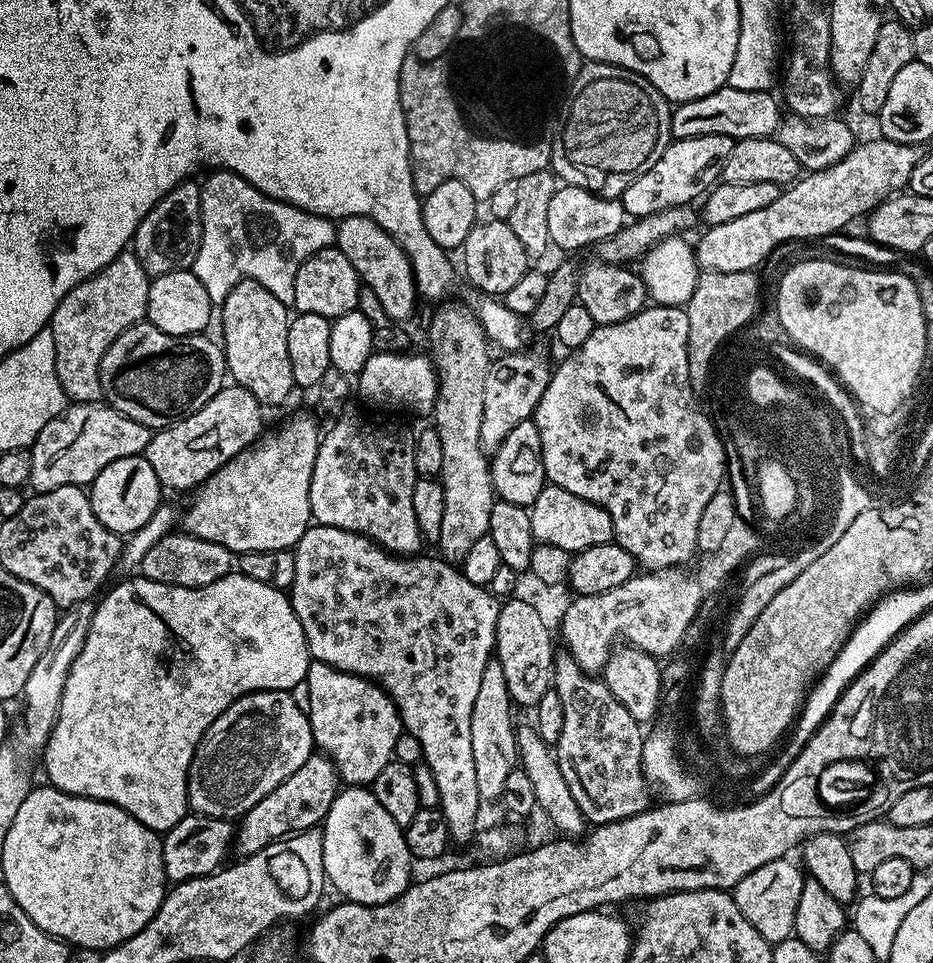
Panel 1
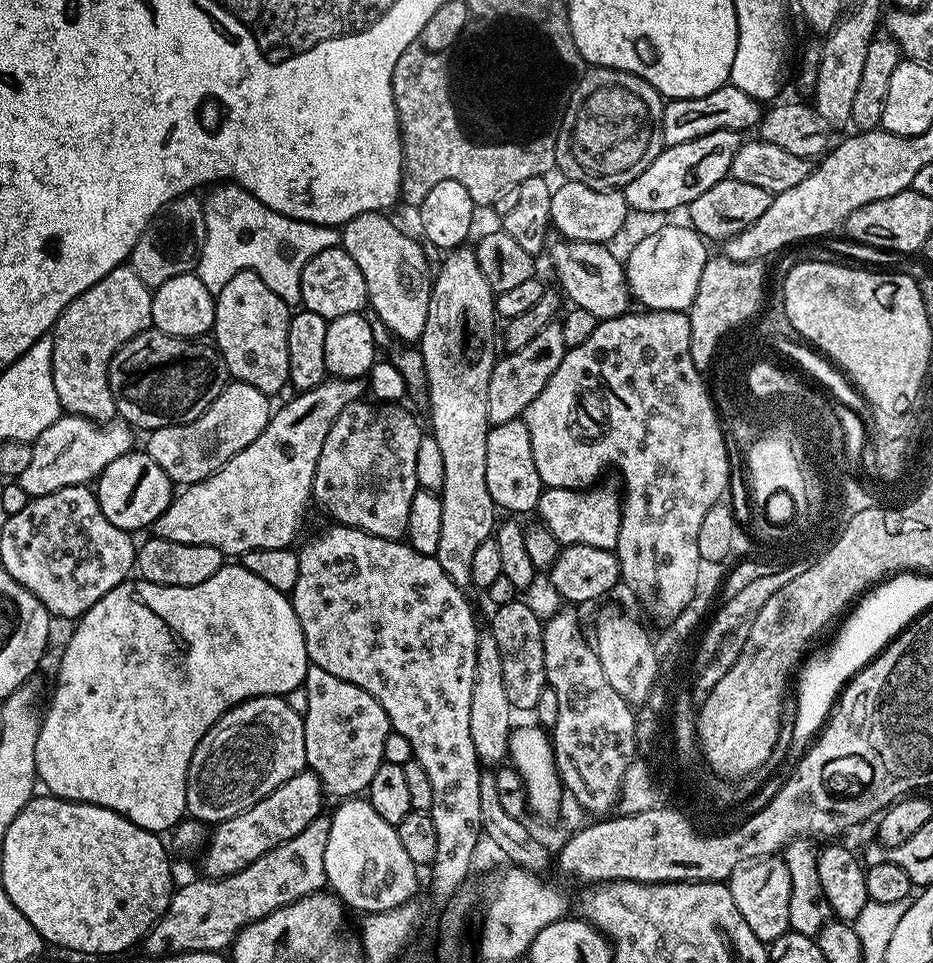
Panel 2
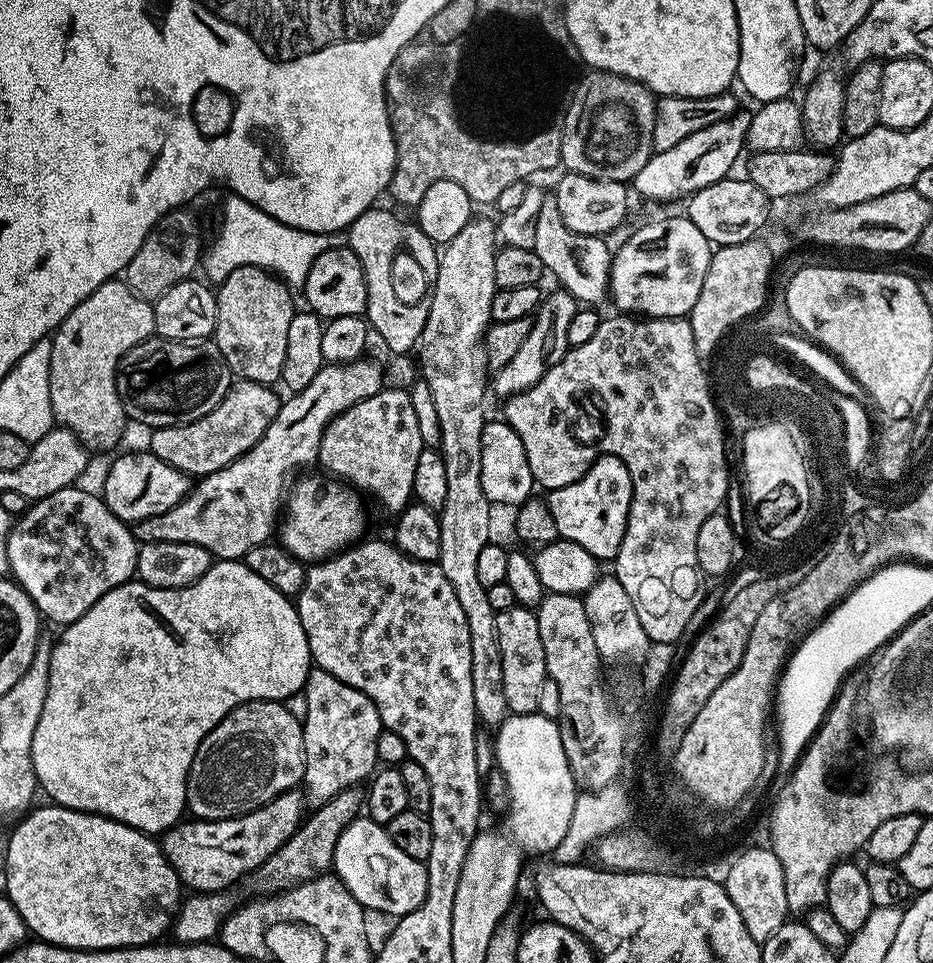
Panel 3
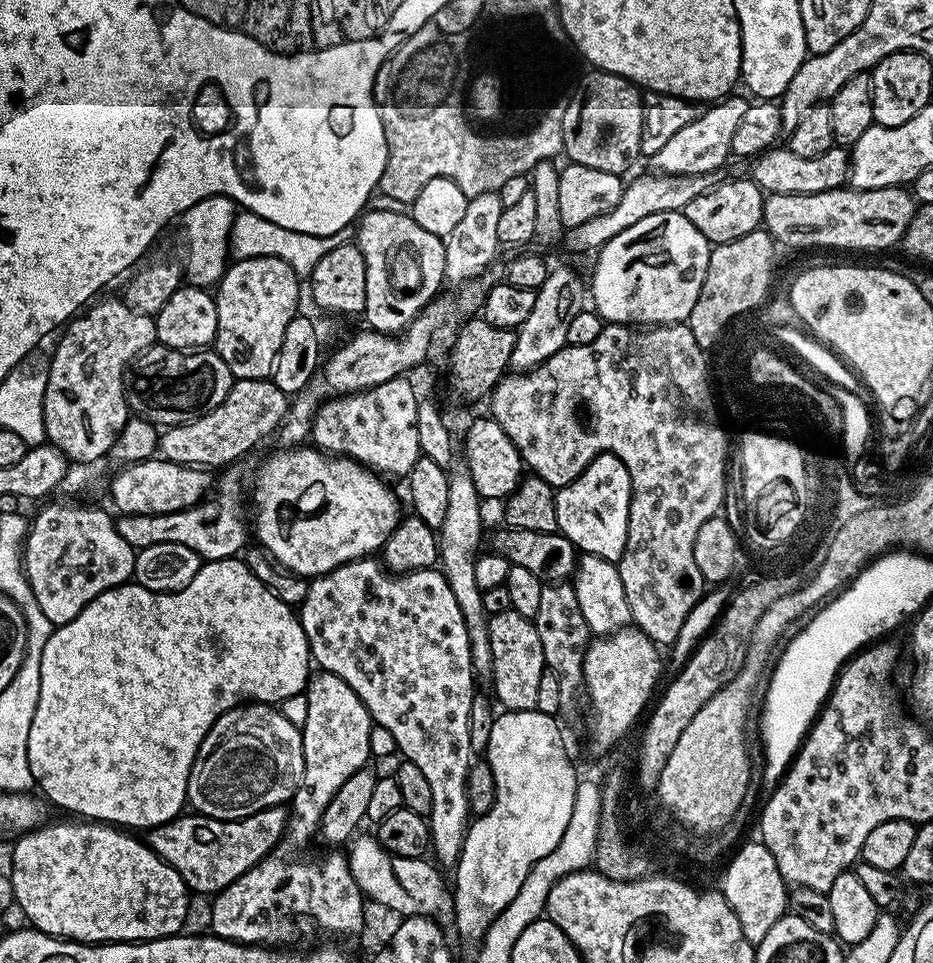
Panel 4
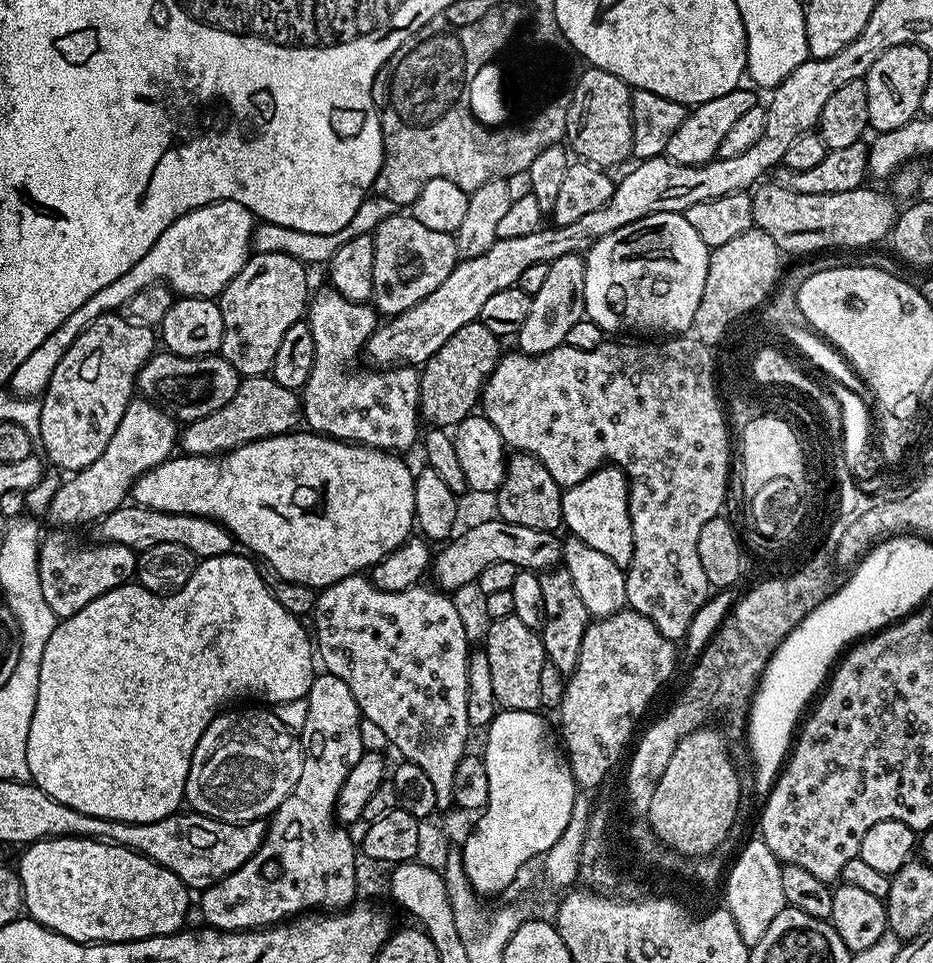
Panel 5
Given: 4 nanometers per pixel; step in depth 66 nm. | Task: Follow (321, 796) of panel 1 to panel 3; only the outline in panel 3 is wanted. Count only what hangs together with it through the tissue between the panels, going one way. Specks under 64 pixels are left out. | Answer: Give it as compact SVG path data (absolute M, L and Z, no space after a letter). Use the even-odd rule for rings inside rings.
M299 791L283 792L274 797L270 802L266 802L258 810L247 812L241 816L235 816L229 820L201 820L199 818L189 819L189 824L185 822L177 823L168 829L162 836L162 847L164 857L170 862L170 866L180 876L180 883L185 889L193 893L198 892L223 892L231 889L235 880L251 877L256 869L261 868L285 842L300 829L302 821L305 819L306 800Z

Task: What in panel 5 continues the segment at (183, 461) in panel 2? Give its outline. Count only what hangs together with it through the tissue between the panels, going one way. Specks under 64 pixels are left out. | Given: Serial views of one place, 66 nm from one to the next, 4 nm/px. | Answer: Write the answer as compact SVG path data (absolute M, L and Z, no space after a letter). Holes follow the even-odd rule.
M271 375L243 377L238 386L238 394L222 406L222 410L214 410L206 418L198 418L187 425L182 432L182 448L190 456L218 456L221 452L229 452L240 444L248 444L252 440L261 440L267 436L282 436L285 432L293 431L302 420L302 400L293 389L278 386Z

